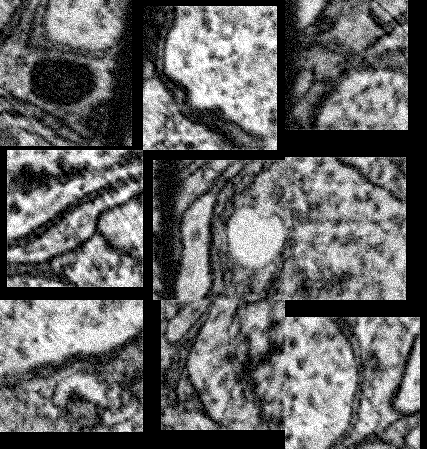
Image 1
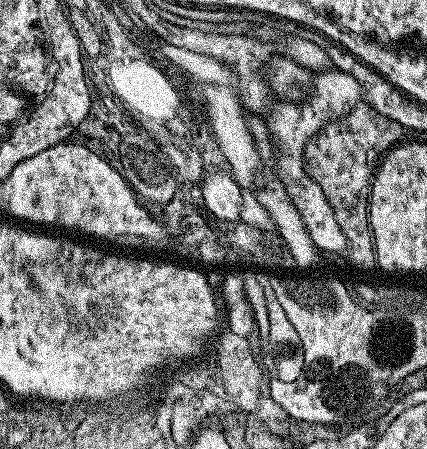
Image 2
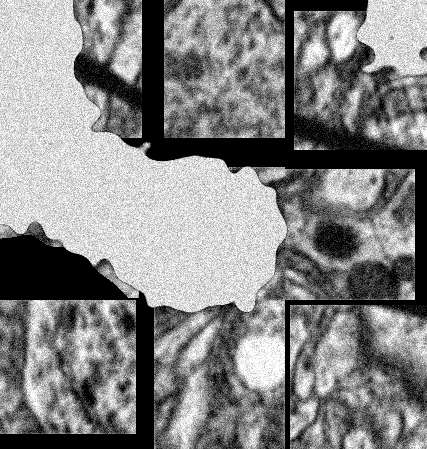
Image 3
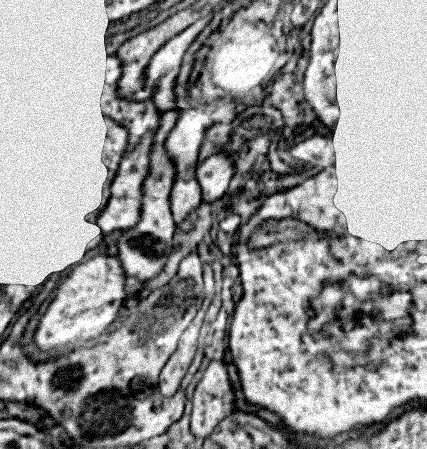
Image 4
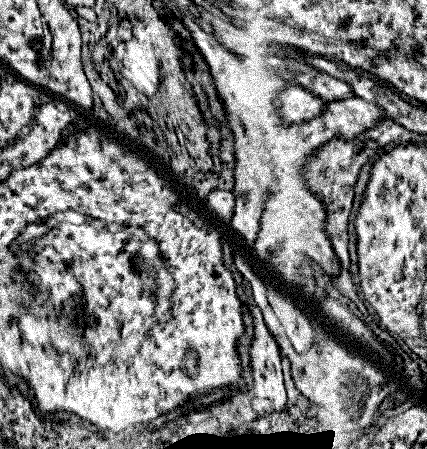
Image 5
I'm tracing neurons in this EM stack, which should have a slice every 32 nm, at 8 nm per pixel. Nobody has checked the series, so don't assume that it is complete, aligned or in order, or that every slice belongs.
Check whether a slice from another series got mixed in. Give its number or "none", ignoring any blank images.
none

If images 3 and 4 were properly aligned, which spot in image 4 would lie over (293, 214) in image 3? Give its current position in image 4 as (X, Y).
(23, 361)

